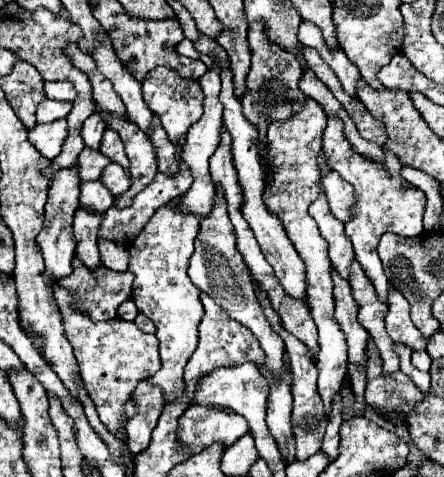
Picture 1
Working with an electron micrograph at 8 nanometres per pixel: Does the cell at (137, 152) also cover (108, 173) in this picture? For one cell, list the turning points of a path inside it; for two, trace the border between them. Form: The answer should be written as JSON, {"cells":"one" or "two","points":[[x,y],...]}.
{"cells":"two","points":[[116,198],[120,197],[123,193],[126,193],[130,189],[132,179],[128,170]]}

